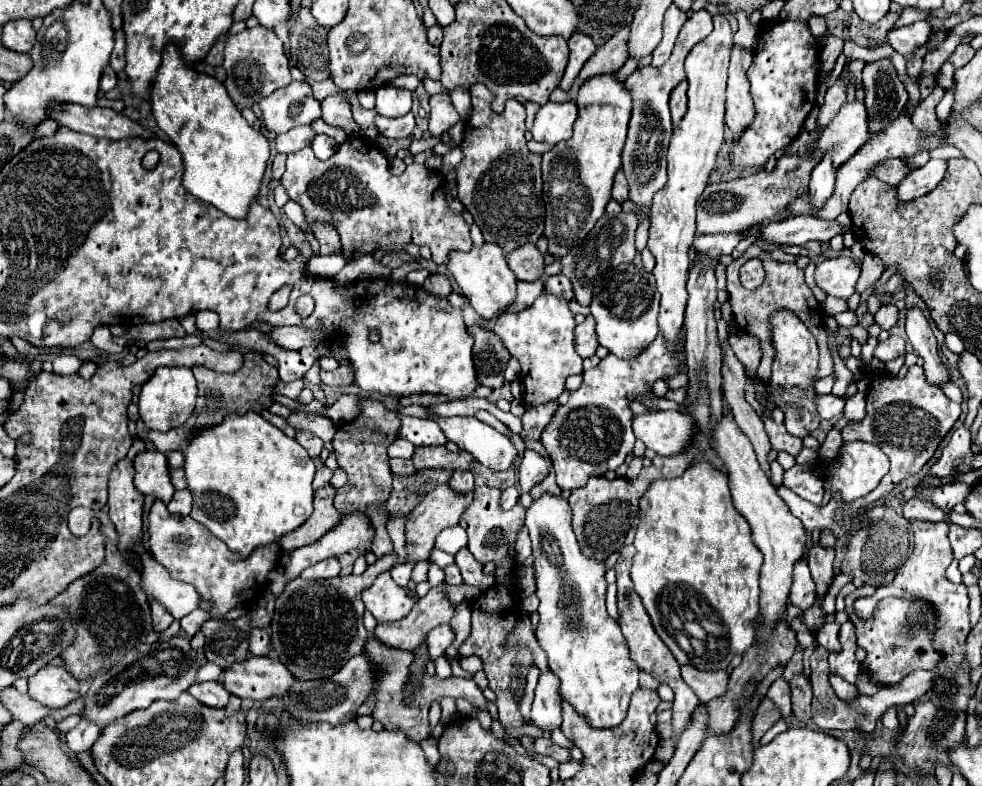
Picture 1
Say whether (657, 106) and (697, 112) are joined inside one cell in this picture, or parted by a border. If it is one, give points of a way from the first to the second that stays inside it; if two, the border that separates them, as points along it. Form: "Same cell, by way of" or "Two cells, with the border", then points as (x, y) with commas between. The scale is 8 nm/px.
Two cells, with the border (662, 188), (665, 187), (667, 183), (667, 152), (670, 144), (670, 139), (672, 136), (673, 126)

